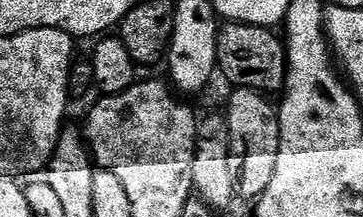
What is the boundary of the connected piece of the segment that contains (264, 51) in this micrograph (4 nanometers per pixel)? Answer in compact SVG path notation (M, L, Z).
M243 22L224 25L219 31L215 61L218 73L224 74L235 88L258 90L268 96L282 91L287 83L287 52L282 37L266 26L247 26Z

